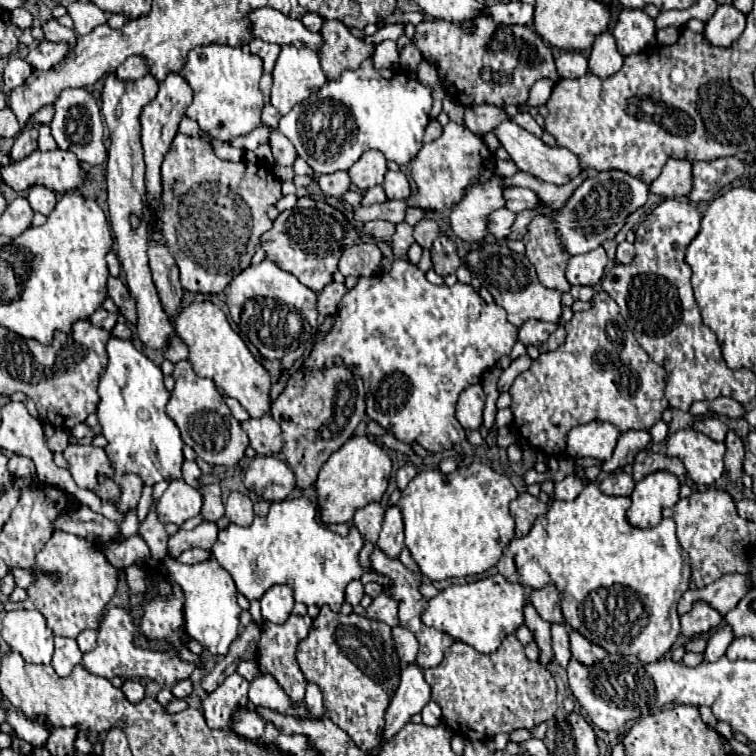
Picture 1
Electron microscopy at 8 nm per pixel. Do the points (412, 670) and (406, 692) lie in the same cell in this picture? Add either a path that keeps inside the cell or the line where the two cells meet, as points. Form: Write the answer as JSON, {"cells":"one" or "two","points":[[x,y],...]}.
{"cells":"one","points":[[407,683]]}

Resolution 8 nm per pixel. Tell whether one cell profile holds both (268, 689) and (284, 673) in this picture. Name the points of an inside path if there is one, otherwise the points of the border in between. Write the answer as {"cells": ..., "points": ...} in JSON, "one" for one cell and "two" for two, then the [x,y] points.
{"cells":"two","points":[[260,672],[272,675],[272,678],[276,679],[284,694],[287,694],[288,700],[293,707],[298,707],[299,703],[304,702]]}

